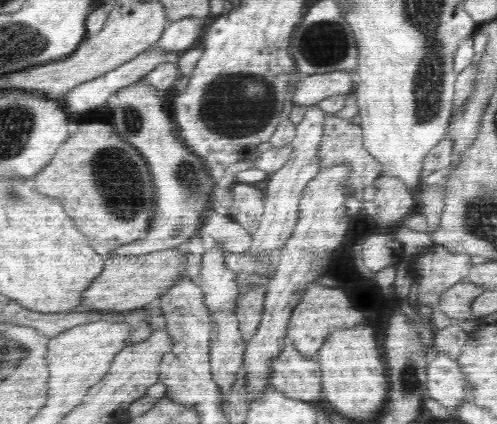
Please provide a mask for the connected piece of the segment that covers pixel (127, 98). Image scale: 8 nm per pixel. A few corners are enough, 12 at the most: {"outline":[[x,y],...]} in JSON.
{"outline":[[146,81],[115,92],[112,126],[156,184],[146,236],[109,256],[185,246],[216,180]]}

